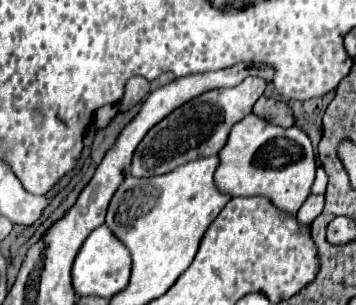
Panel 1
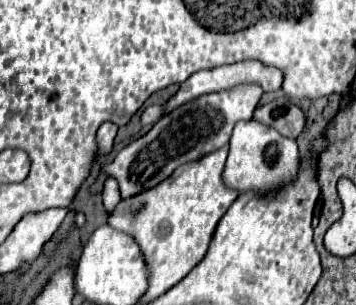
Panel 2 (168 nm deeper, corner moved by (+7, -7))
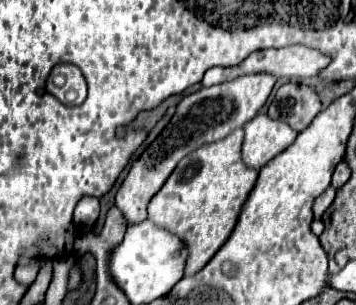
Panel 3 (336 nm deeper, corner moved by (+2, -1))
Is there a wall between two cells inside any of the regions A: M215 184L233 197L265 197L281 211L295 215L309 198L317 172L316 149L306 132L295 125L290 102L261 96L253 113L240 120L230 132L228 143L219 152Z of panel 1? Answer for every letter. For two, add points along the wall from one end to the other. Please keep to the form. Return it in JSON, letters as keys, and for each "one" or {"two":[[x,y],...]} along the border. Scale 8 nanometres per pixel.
{"A":{"two":[[253,113],[283,127],[295,125]]}}

